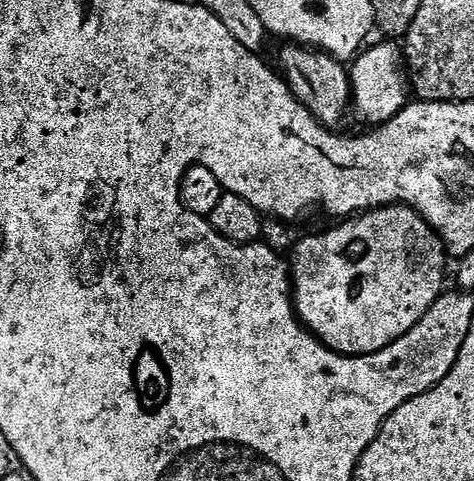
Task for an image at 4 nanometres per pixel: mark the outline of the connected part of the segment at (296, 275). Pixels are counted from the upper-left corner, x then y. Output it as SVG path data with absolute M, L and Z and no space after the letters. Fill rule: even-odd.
M395 204L368 210L295 244L294 255L288 258L294 308L303 327L335 354L375 354L405 336L442 295L446 261L448 255L442 239L411 206Z

